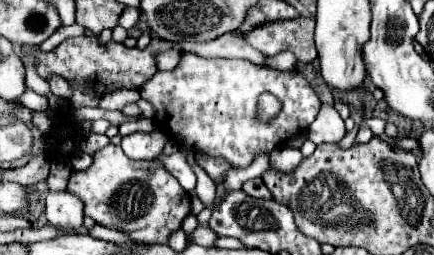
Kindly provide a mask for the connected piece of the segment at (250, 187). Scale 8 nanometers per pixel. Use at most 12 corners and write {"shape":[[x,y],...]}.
{"shape":[[261,179],[245,181],[241,187],[249,197],[271,199]]}

